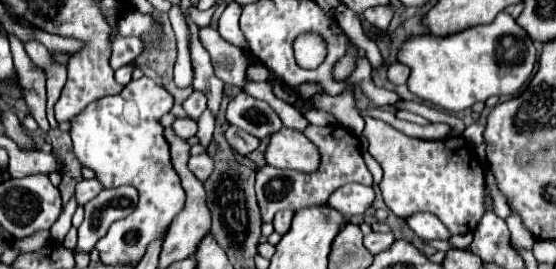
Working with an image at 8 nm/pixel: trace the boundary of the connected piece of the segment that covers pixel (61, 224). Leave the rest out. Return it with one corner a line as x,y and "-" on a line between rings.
75,195
63,206
63,210
57,221
50,228
51,238
56,242
63,242
66,234
72,227
72,217
77,208

